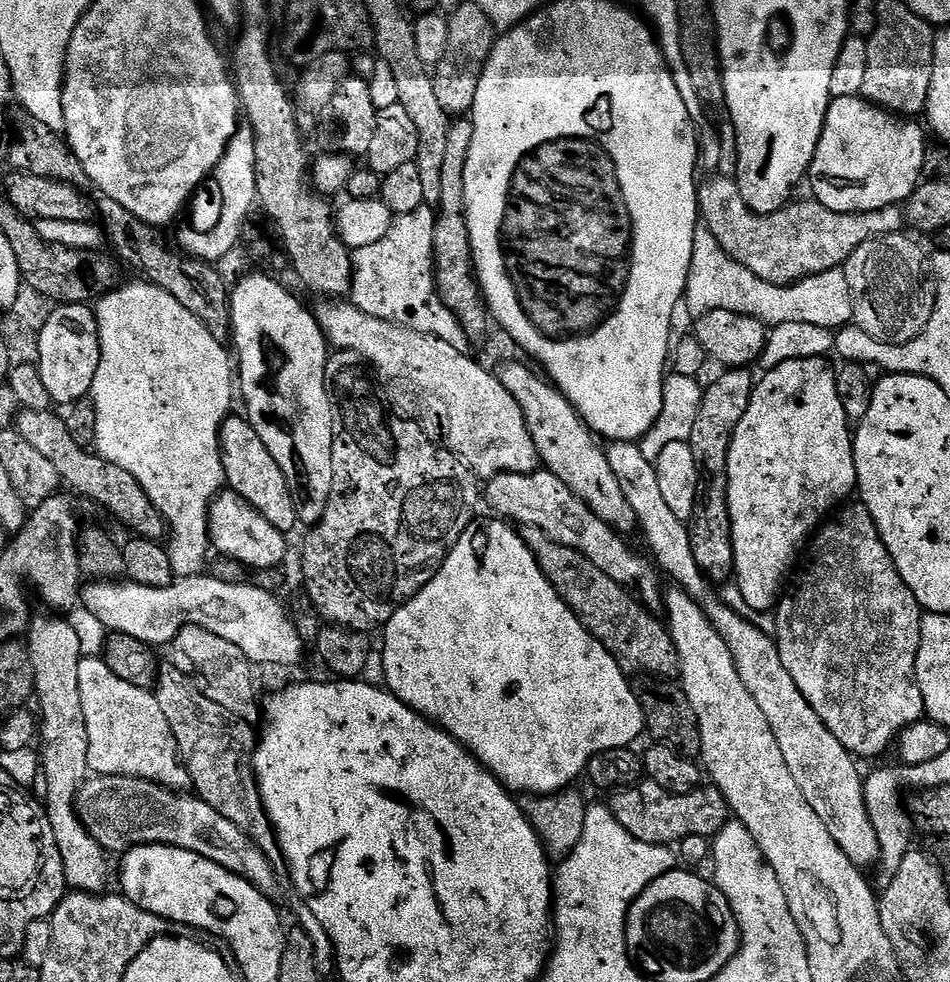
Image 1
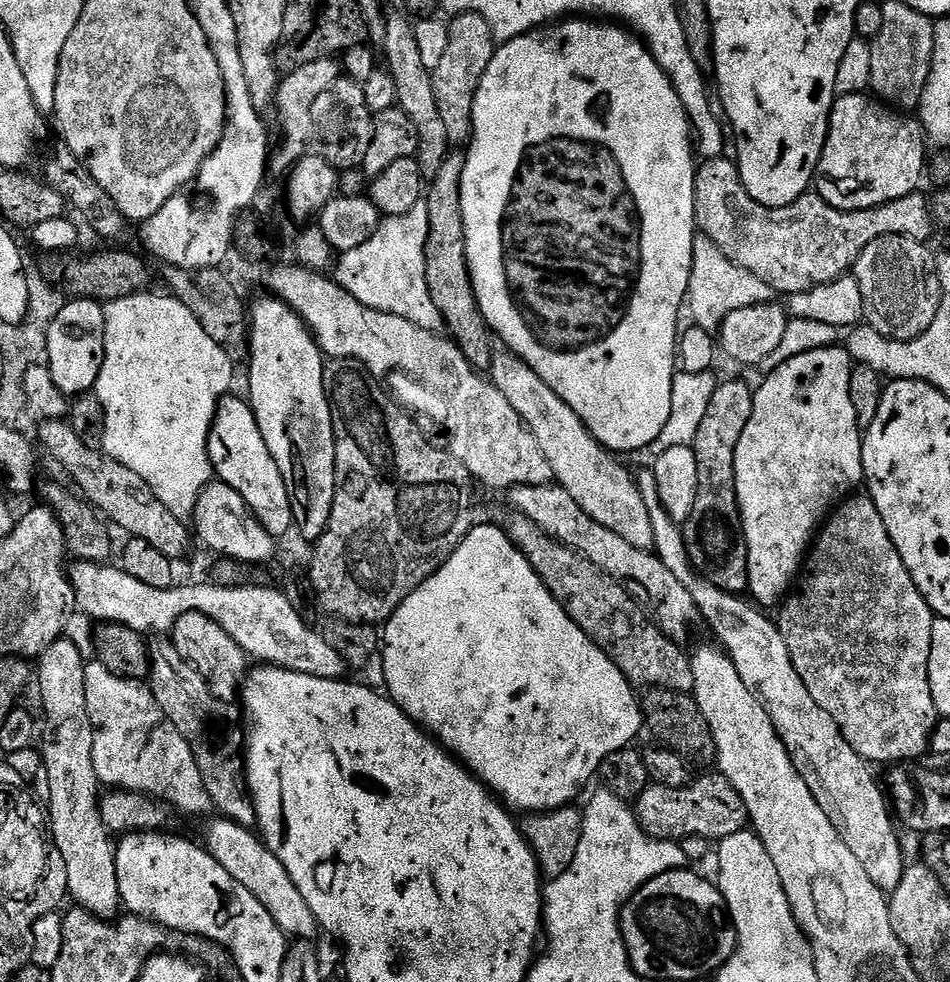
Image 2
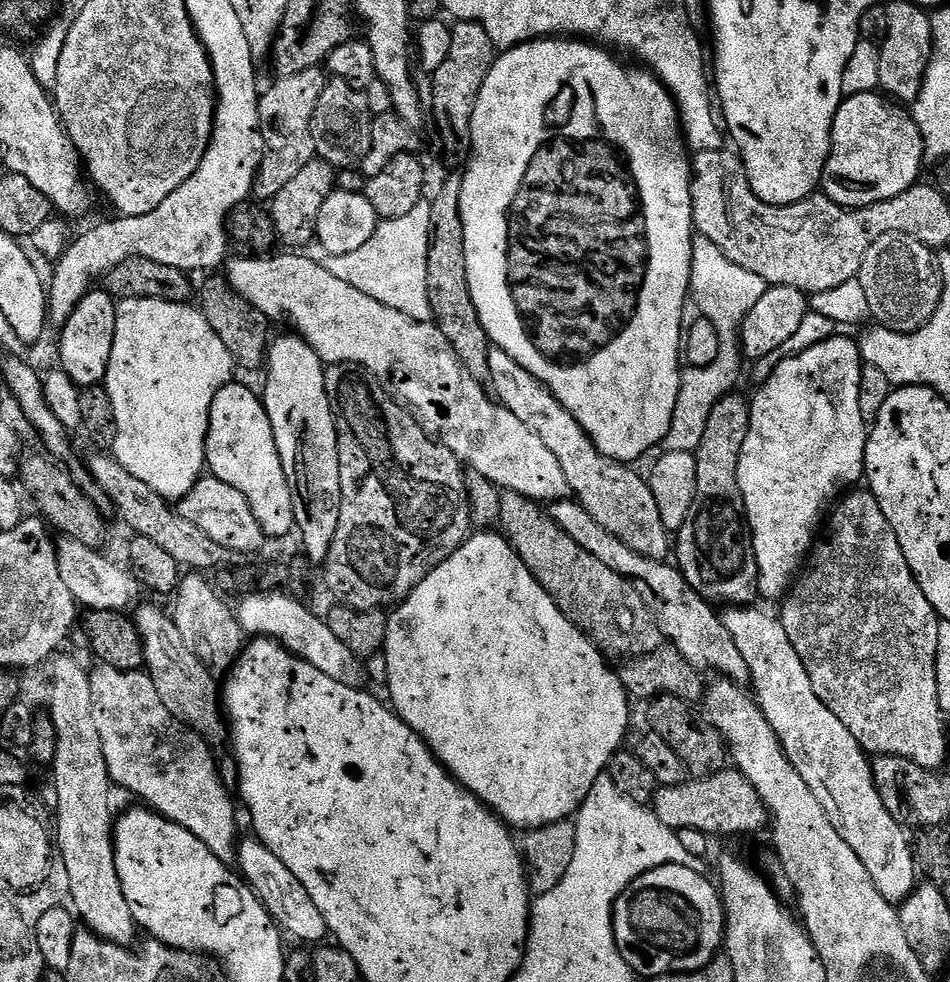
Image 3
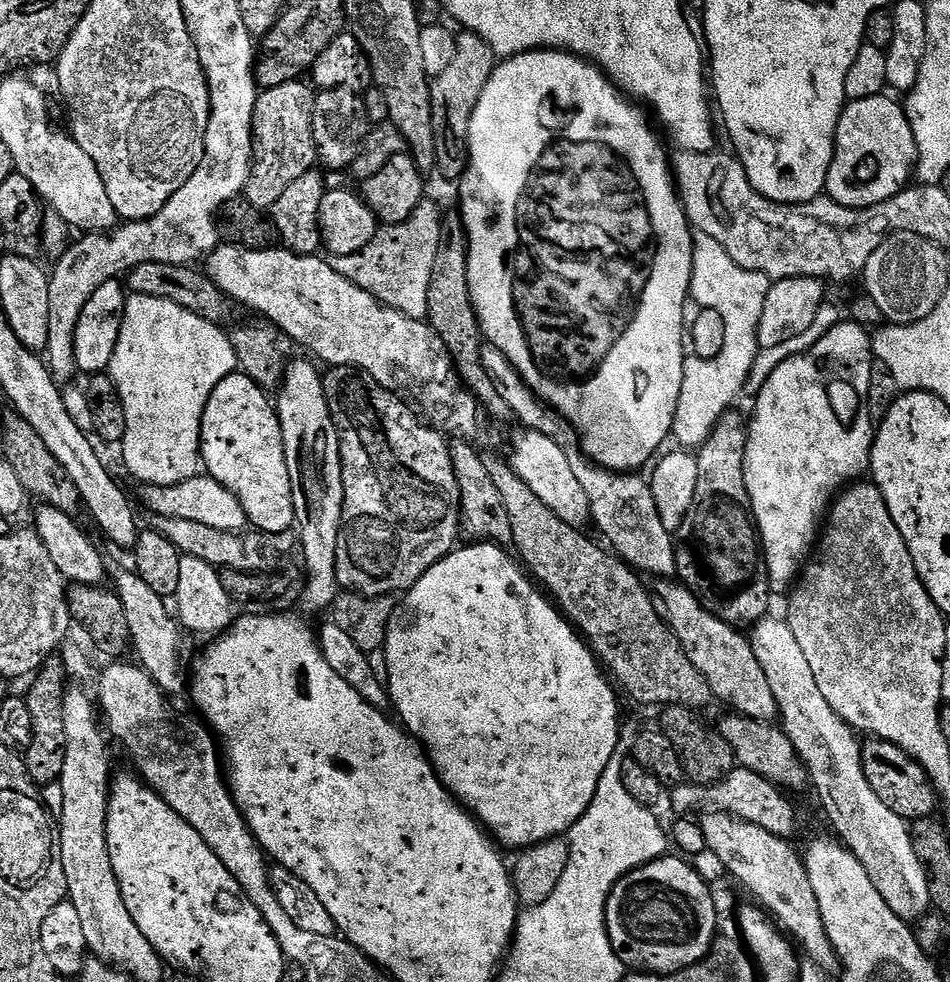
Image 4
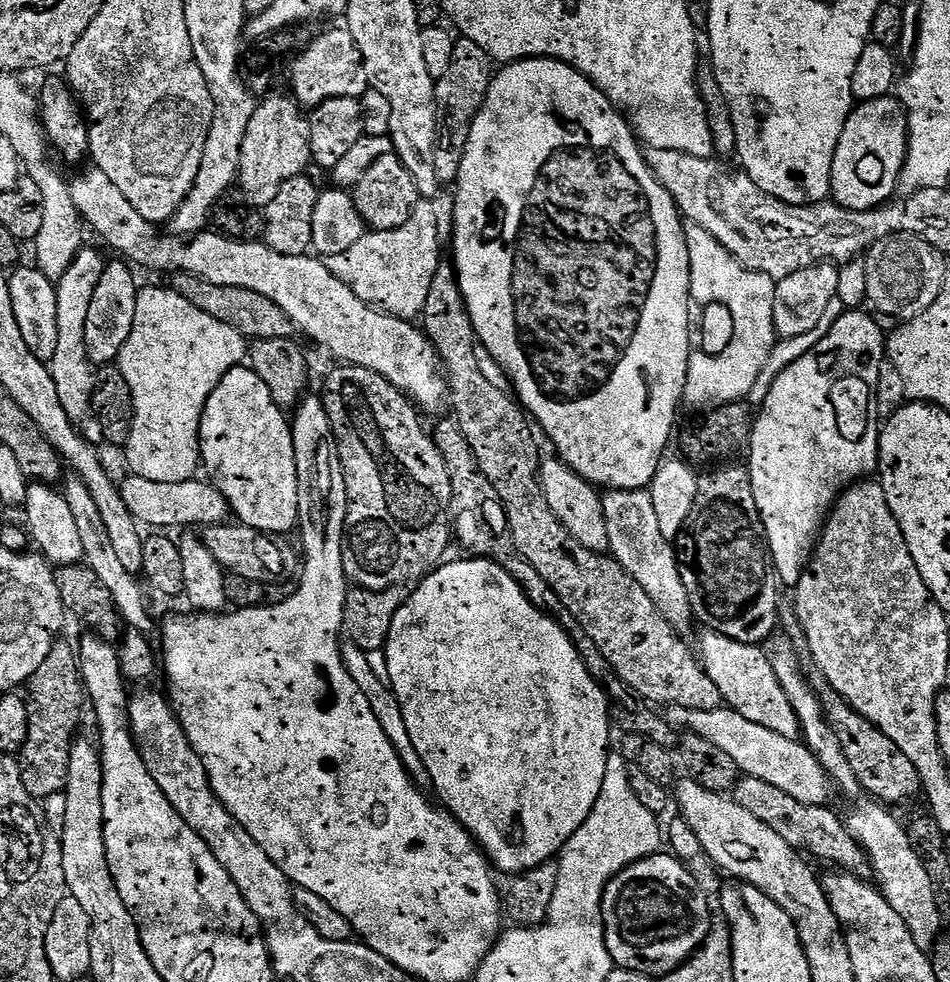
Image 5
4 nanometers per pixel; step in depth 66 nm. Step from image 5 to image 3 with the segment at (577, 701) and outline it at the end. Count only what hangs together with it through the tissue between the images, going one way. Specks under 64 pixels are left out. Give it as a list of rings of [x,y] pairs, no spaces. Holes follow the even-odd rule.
[[[480,530],[469,535],[460,549],[450,554],[446,562],[436,567],[405,600],[400,601],[395,611],[388,616],[382,655],[386,658],[388,675],[386,696],[389,696],[387,699],[393,713],[400,716],[412,732],[417,732],[435,754],[436,761],[444,765],[462,787],[473,792],[509,829],[531,830],[575,817],[580,811],[580,804],[586,802],[586,794],[590,794],[594,782],[599,776],[605,775],[612,755],[625,747],[624,735],[628,732],[630,703],[628,691],[622,686],[604,655],[596,649],[596,645],[568,621],[562,610],[558,610],[550,594],[546,594],[546,590],[542,590],[530,570],[526,570],[522,558],[518,558],[518,554],[508,545],[503,535],[495,531]]]

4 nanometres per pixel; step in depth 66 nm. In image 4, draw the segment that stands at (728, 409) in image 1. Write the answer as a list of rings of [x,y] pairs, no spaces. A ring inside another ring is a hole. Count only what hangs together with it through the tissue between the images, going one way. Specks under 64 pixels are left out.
[[[729,410],[718,418],[714,430],[706,442],[695,453],[698,462],[698,490],[694,490],[694,502],[686,514],[679,532],[675,533],[676,576],[696,596],[701,606],[710,614],[738,626],[740,621],[748,621],[752,612],[760,612],[767,617],[770,610],[764,606],[764,593],[770,590],[768,568],[764,565],[764,553],[760,533],[756,530],[751,511],[752,503],[746,490],[746,442],[749,421],[737,410]]]

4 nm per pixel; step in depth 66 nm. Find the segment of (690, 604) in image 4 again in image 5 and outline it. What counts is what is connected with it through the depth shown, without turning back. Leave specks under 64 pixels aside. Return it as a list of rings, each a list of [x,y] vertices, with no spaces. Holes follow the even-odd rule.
[[[716,631],[702,632],[698,656],[704,672],[717,686],[723,703],[750,722],[774,730],[784,737],[799,735],[799,720],[790,706],[777,675],[774,674],[771,657],[759,645],[742,643]]]

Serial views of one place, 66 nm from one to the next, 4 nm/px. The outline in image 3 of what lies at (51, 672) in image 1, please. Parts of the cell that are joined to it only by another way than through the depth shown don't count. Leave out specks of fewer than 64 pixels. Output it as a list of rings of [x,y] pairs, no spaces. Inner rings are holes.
[[[57,655],[51,665],[52,689],[48,692],[46,708],[56,731],[56,756],[50,765],[51,771],[56,771],[54,787],[58,790],[54,840],[66,862],[71,907],[83,927],[103,940],[128,946],[138,933],[138,925],[130,914],[126,894],[122,894],[122,882],[118,882],[114,815],[108,801],[108,767],[90,702],[92,677],[87,667],[84,669],[74,657],[64,655]]]

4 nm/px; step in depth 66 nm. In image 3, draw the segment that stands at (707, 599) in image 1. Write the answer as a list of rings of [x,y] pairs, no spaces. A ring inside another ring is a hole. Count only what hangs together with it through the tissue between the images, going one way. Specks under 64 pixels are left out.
[[[732,606],[720,617],[722,626],[726,626],[726,630],[730,632],[749,667],[750,688],[754,698],[760,705],[762,714],[770,722],[774,734],[780,739],[794,770],[802,774],[802,782],[806,782],[814,798],[822,802],[822,810],[826,810],[826,818],[830,818],[834,830],[842,834],[846,846],[850,846],[850,850],[858,854],[862,866],[866,866],[866,874],[870,874],[878,894],[882,894],[882,898],[886,898],[894,906],[899,906],[918,883],[918,865],[909,833],[898,822],[894,822],[894,818],[890,818],[890,810],[882,806],[882,798],[878,798],[878,790],[874,786],[869,753],[864,751],[854,734],[850,734],[850,730],[846,730],[842,722],[838,722],[837,716],[829,710],[826,702],[822,702],[822,698],[814,694],[810,674],[806,674],[806,666],[802,666],[802,658],[798,658],[798,650],[794,650],[782,622],[773,613],[771,616],[758,609],[756,606]]]

